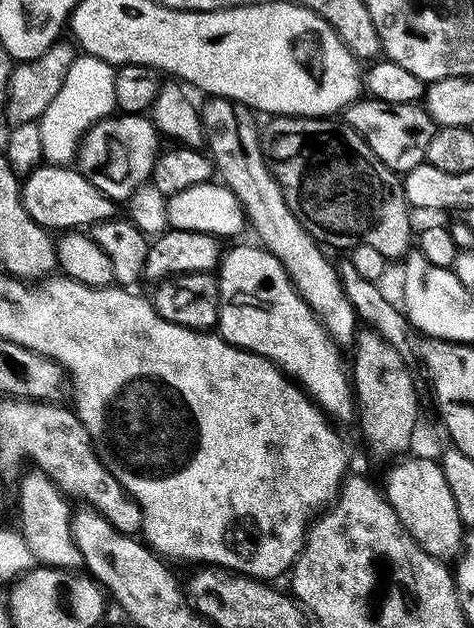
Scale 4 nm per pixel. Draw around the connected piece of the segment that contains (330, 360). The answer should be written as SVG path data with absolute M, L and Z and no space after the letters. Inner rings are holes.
M252 244L222 253L217 269L218 335L233 346L279 365L279 369L300 385L328 417L336 421L347 420L350 416L352 419L357 407L349 368L346 363L343 365L344 353L323 328L314 310L303 301L285 266L281 266L266 248Z

